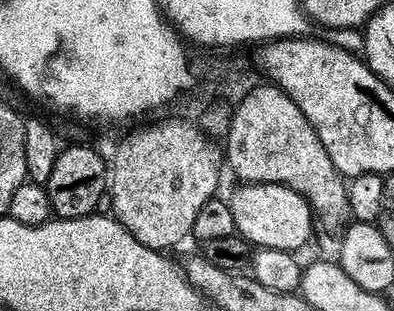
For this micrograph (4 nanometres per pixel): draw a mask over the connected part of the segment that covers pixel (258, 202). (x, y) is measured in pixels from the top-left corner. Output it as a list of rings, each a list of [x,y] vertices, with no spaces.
[[[244,183],[230,204],[234,211],[236,232],[249,241],[256,249],[273,249],[299,254],[300,248],[312,237],[314,218],[312,208],[300,193],[287,189],[284,185],[257,185]]]

